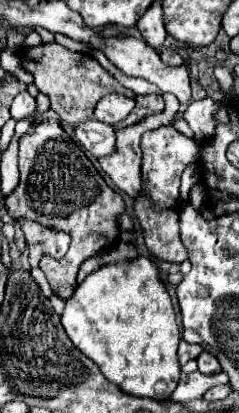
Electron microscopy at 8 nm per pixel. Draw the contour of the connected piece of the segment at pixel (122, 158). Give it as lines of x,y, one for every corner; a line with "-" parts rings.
163,93
163,99
165,99
165,111
161,115
151,115
151,117
145,117
143,121
135,123
135,125
129,125
129,127
123,127
123,129
115,129
115,135
117,135
117,147
113,151
113,155
105,155
105,159
99,159
101,163
101,169
111,177
111,181
123,191
127,193
129,197
137,197
137,193
141,191
141,175
139,175
139,161
141,161
141,147
139,147
139,141
141,141
141,135
145,131
151,131
155,127
161,127
161,125
171,125
175,115
179,113
179,99
175,95
169,95
169,93

